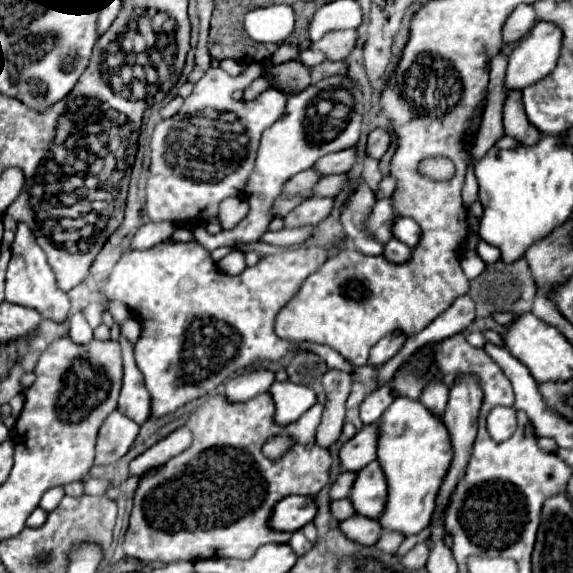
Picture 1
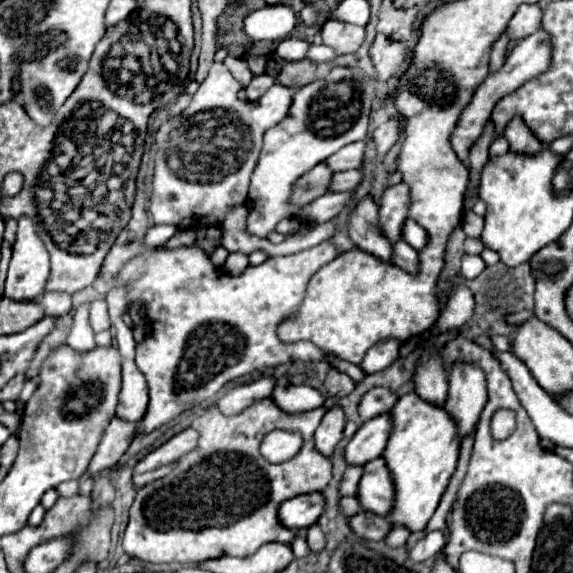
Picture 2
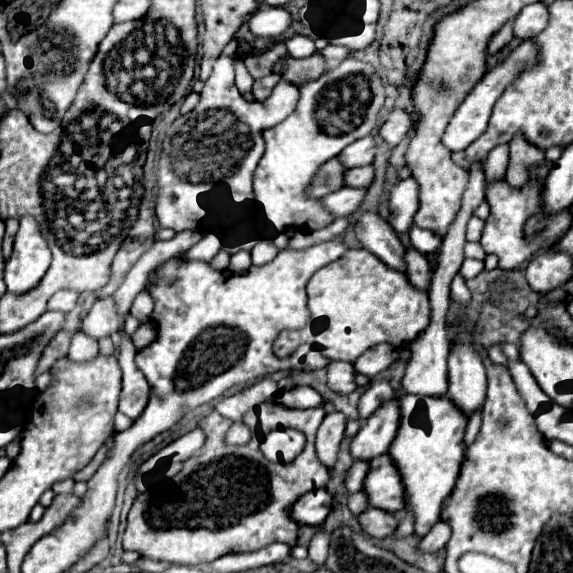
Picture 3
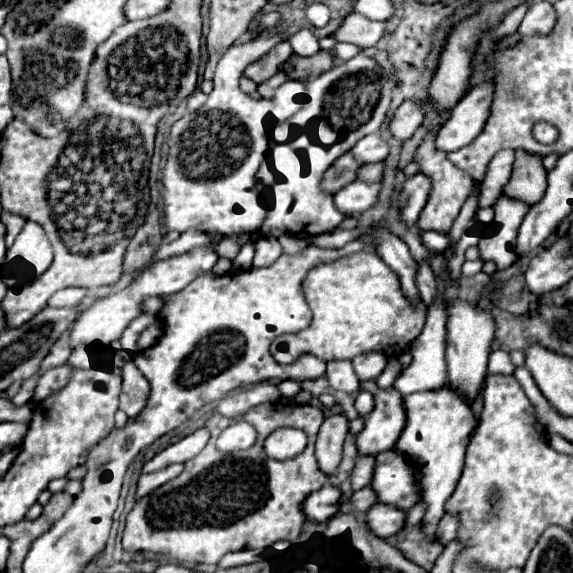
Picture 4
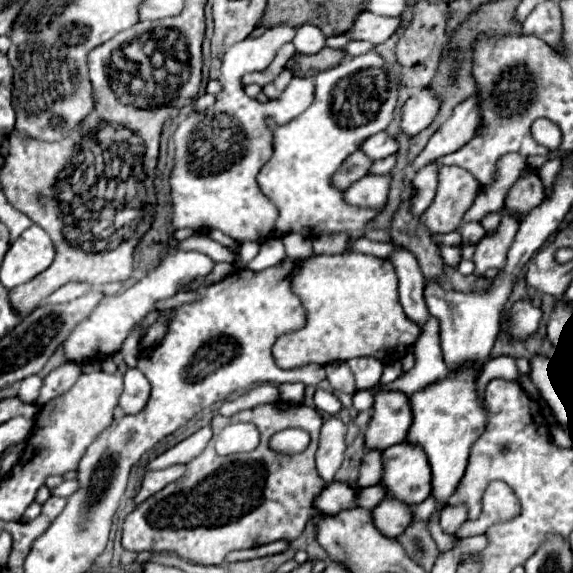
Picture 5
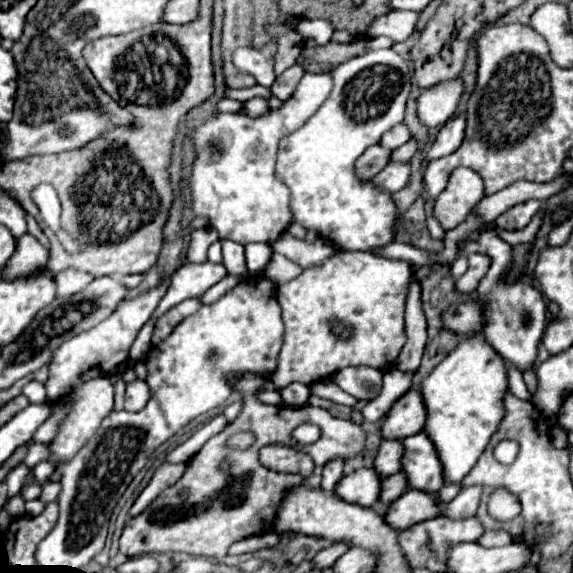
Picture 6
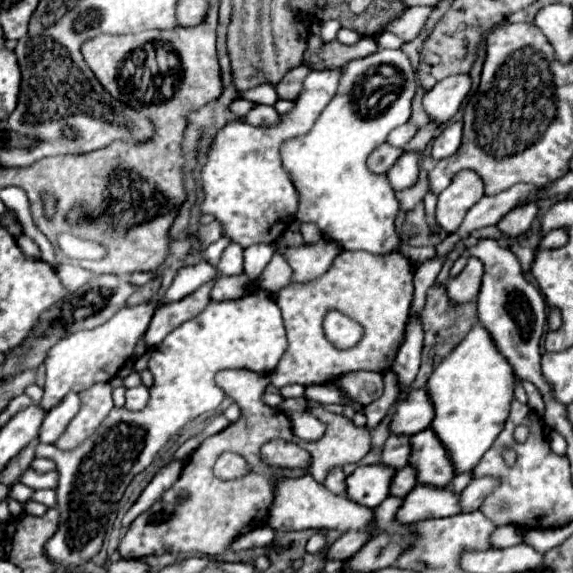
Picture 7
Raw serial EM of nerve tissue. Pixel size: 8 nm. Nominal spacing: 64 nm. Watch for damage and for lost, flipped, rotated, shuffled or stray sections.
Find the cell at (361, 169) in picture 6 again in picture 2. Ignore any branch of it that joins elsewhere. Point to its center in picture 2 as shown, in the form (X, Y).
(317, 183)

